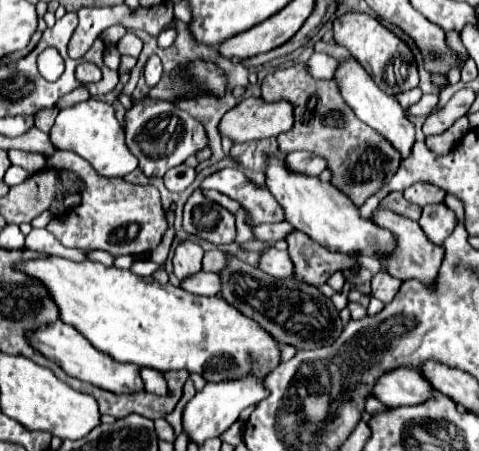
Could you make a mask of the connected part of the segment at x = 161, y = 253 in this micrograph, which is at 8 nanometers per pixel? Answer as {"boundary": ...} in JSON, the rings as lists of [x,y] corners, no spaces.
{"boundary":[[[169,227],[169,229],[167,229],[167,233],[165,233],[165,237],[161,239],[159,247],[151,251],[149,259],[151,259],[151,261],[155,261],[155,263],[159,263],[159,265],[163,265],[163,263],[165,263],[165,259],[167,259],[167,255],[169,255],[169,249],[171,249],[171,239],[173,239],[173,229]]]}

